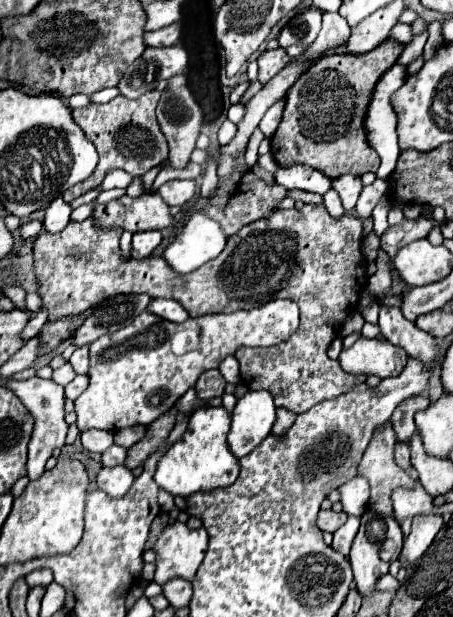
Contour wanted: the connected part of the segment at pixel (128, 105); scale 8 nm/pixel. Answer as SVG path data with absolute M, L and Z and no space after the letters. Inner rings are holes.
M152 90L144 96L140 96L138 100L128 100L124 96L116 96L108 104L92 104L88 108L72 110L74 122L82 128L84 136L96 146L96 150L100 154L100 162L88 180L84 180L64 192L64 196L62 196L64 202L72 202L80 194L94 190L102 182L102 178L106 176L108 170L122 168L132 176L142 176L152 166L158 166L168 158L168 144L156 122L156 114L154 114L158 100L160 100L160 92Z

